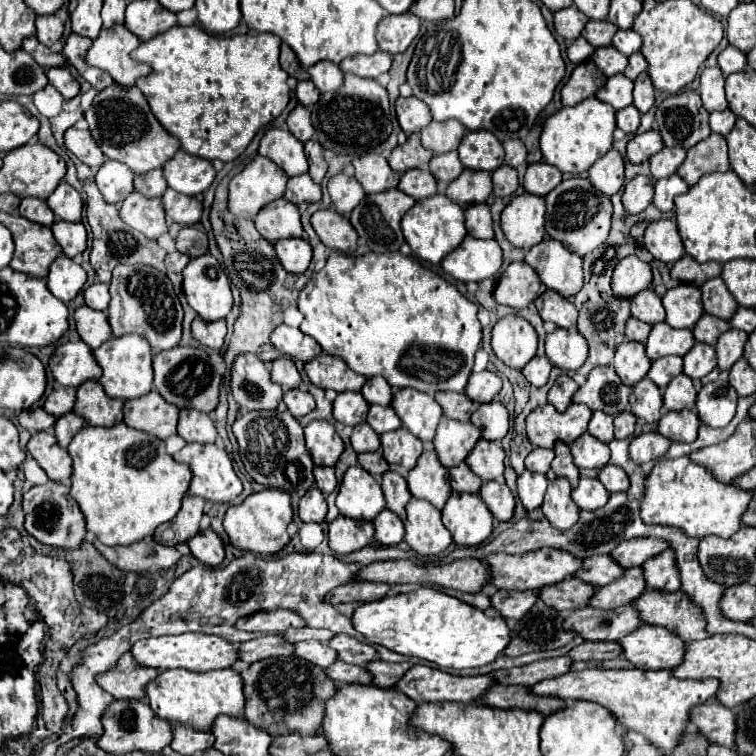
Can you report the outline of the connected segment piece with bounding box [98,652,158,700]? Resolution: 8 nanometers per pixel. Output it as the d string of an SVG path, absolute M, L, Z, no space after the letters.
M126 652L106 674L98 674L98 686L110 692L116 700L142 700L146 684L158 676L158 670L142 668L134 664L130 652Z

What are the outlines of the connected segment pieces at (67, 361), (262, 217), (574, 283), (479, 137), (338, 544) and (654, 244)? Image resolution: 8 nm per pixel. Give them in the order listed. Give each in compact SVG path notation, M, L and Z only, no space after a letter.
M82 340L60 344L50 358L50 370L56 382L74 388L86 380L100 380L102 376L102 368Z
M280 198L278 202L270 202L270 206L264 206L264 210L256 214L254 224L262 238L272 244L282 238L298 238L304 232L298 206L286 202L284 198Z
M544 238L540 244L526 252L526 262L536 270L546 288L556 290L564 298L572 298L584 284L582 258L554 242L554 238Z
M478 130L478 132L468 132L462 138L458 146L458 156L460 156L462 166L466 168L492 172L498 166L502 166L504 148L494 134L486 130Z
M338 516L330 522L328 540L330 548L338 554L350 554L364 546L368 546L374 538L374 526L366 520L354 520L346 516Z
M670 218L648 224L644 232L644 246L656 260L664 264L672 264L684 256L684 246L676 222Z

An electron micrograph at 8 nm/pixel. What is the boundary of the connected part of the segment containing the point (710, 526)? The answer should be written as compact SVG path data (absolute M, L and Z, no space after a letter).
M688 456L662 458L646 476L646 488L640 502L640 518L646 524L660 524L680 528L690 538L702 538L708 534L730 538L740 526L740 518L750 504L752 494L732 484L722 484L714 476L690 462Z

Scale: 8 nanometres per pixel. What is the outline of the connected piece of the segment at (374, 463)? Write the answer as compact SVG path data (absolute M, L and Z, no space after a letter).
M364 452L364 454L358 454L358 462L360 462L360 466L366 472L370 472L376 478L380 478L384 472L390 470L388 462L382 458L380 452Z

